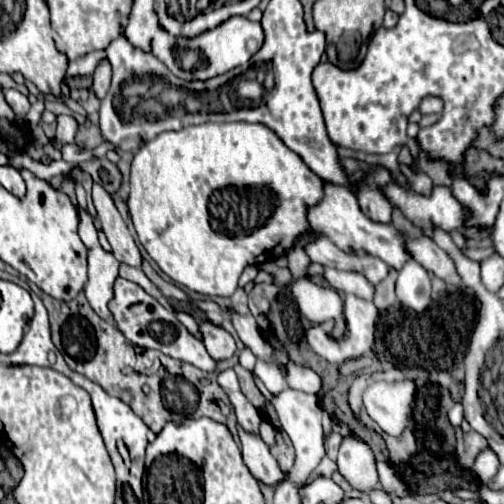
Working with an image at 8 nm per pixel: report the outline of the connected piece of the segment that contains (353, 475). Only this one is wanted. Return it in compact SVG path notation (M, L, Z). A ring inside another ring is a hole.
M345 437L337 457L339 473L361 493L379 489L379 477L375 469L375 455L367 443Z

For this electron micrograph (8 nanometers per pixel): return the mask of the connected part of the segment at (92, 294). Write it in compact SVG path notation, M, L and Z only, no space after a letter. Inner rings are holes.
M79 207L79 215L79 237L89 253L89 281L85 285L85 295L93 311L97 311L101 319L113 323L113 313L109 311L107 303L109 299L113 299L113 283L119 275L119 261L111 253L101 249L97 241L97 229L93 225L89 211Z

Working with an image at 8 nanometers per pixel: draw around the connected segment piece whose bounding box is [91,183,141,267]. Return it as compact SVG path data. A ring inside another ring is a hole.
M93 183L91 197L93 197L93 205L97 209L97 217L101 221L101 229L107 235L107 241L111 243L113 255L121 263L127 263L131 267L139 267L141 265L141 253L139 253L123 217L119 215L111 195L99 183Z

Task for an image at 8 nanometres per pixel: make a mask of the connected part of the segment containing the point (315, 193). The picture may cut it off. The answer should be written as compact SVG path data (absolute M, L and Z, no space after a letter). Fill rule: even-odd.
M245 121L203 123L203 125L185 127L181 131L165 131L161 135L157 135L155 139L151 139L149 143L145 143L135 153L133 163L131 163L131 191L129 191L127 207L129 207L129 215L133 219L139 243L145 247L149 257L159 265L159 269L165 275L169 275L175 283L179 283L191 291L197 291L201 295L231 297L237 291L237 281L245 267L261 265L273 257L287 253L301 235L309 233L309 223L305 223L305 207L313 207L313 203L321 203L321 183L323 183L323 179L319 175L313 175L313 171L309 171L309 167L305 167L305 163L301 163L301 157L293 155L293 151L289 151L289 147L285 147L285 143L281 143L281 139L277 139L277 133L269 131L269 127L265 127L263 123L245 123Z

